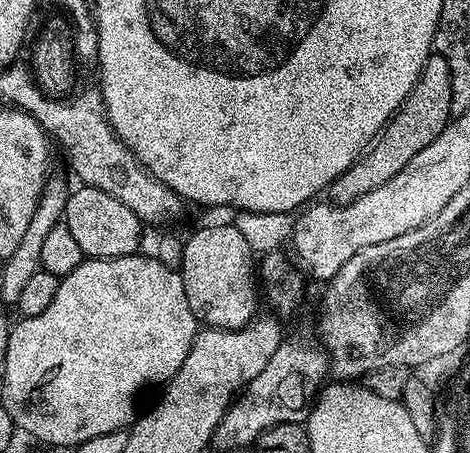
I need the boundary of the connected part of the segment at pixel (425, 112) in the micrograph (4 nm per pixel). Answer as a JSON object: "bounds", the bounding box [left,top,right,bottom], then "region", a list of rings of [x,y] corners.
{"bounds":[328,53,451,207],"region":[[[433,53],[423,65],[419,81],[415,81],[411,93],[407,93],[400,109],[393,114],[384,131],[361,158],[356,159],[334,183],[329,184],[328,198],[336,206],[346,207],[365,193],[379,189],[379,185],[387,185],[387,181],[391,181],[391,177],[395,177],[395,173],[399,173],[399,169],[403,169],[403,165],[407,165],[415,153],[423,153],[423,149],[427,149],[427,145],[431,145],[431,141],[435,141],[435,137],[439,137],[439,133],[443,133],[450,122],[451,68],[441,55]]]}

